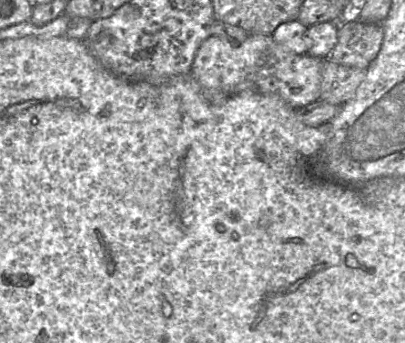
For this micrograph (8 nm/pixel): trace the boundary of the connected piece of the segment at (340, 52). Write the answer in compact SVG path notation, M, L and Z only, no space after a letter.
M350 18L338 24L337 43L328 58L331 61L367 69L377 56L383 42L381 23Z

